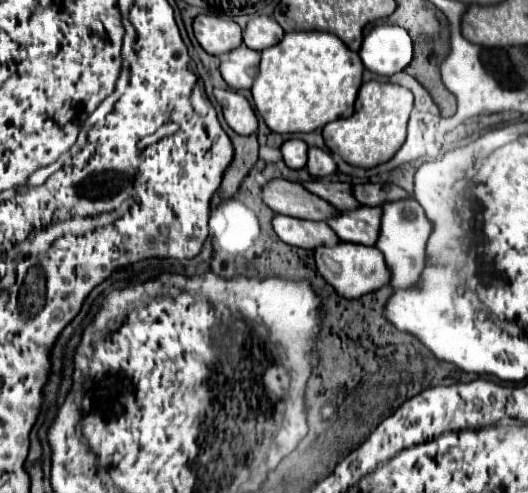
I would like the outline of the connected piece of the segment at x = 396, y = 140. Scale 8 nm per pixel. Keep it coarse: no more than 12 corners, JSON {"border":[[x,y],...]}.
{"border":[[363,83],[355,113],[323,127],[343,161],[371,169],[405,143],[413,93]]}

